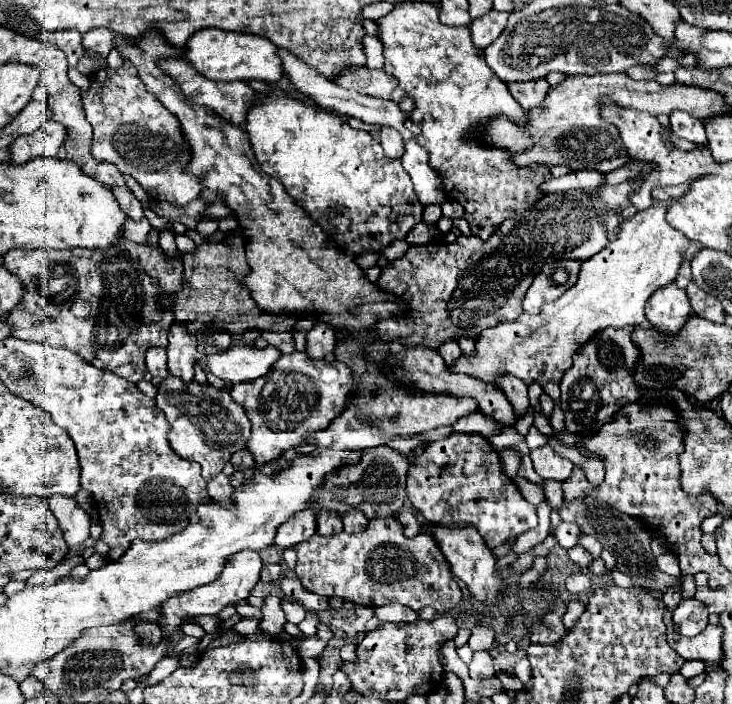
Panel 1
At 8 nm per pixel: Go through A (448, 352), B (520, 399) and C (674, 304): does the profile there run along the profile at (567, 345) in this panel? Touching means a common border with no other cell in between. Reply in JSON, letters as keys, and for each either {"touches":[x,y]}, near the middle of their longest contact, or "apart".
{"A":{"touches":[456,360]},"B":{"touches":[520,379]},"C":{"touches":[651,296]}}

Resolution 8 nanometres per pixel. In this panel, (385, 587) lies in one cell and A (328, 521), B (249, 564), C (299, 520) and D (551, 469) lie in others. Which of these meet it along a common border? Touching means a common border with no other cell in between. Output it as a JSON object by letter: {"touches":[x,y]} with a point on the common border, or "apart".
{"A":{"touches":[328,536]},"B":"apart","C":{"touches":[304,540]},"D":"apart"}

